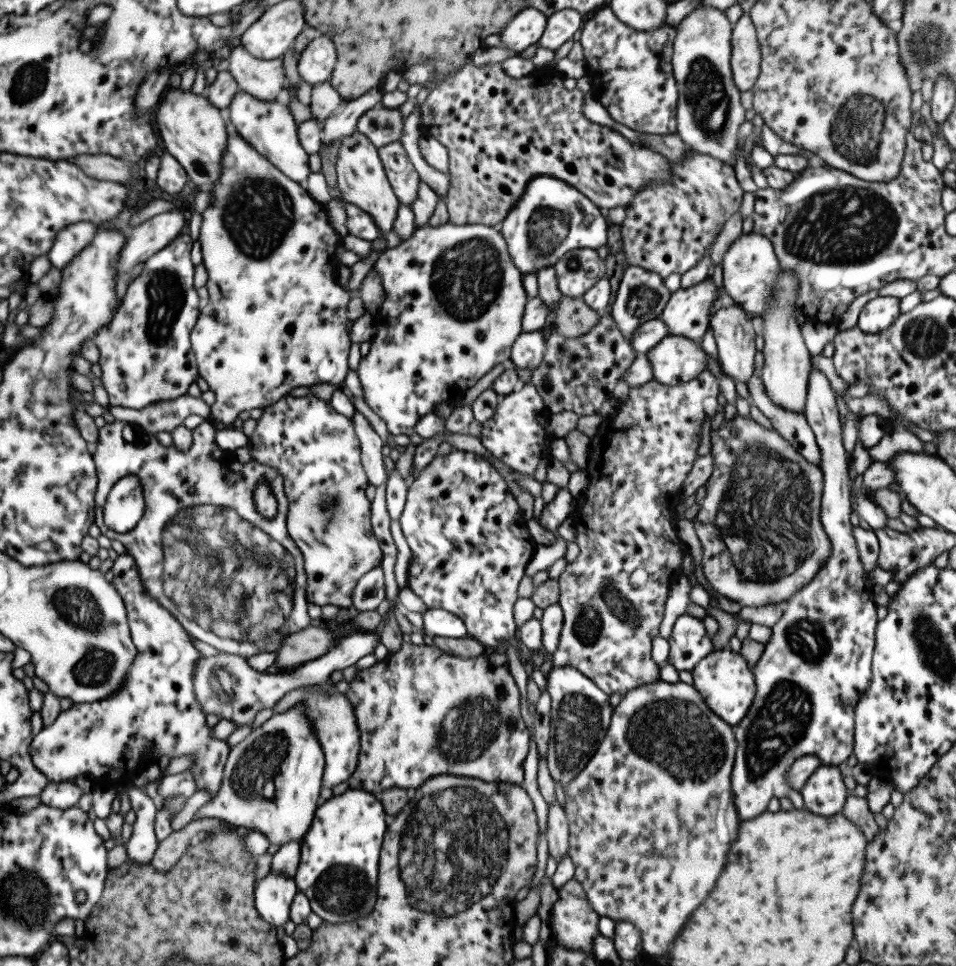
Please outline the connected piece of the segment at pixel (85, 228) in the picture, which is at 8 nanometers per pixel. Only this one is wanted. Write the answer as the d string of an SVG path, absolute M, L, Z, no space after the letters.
M88 221L64 226L64 230L60 230L56 236L52 250L48 252L47 256L51 264L62 270L73 260L74 255L82 254L82 250L86 250L86 246L90 246L97 230Z

